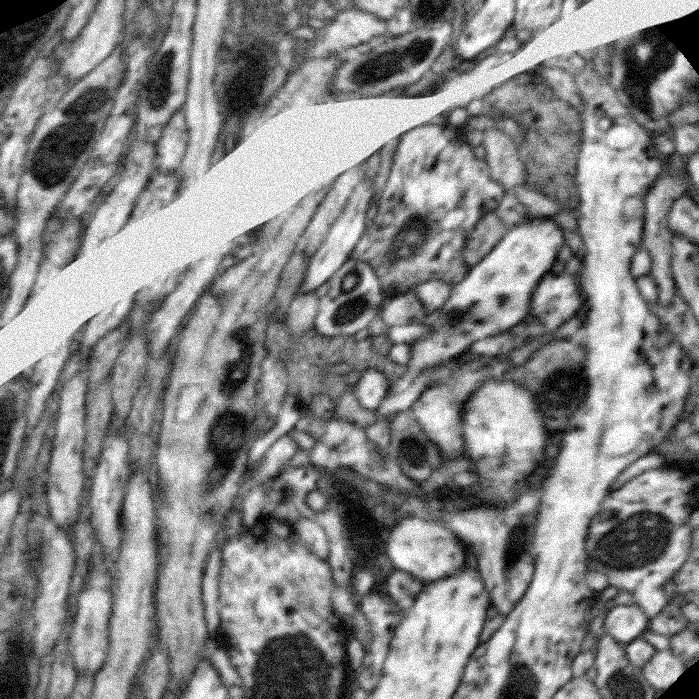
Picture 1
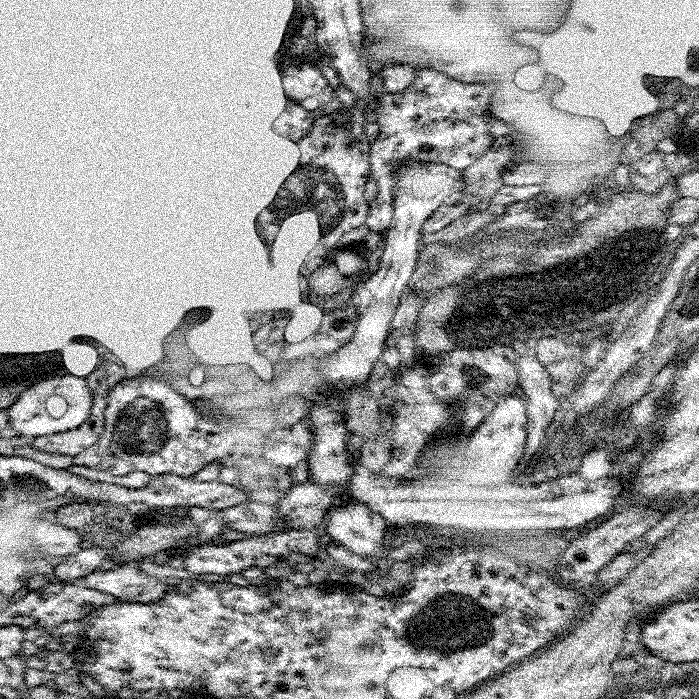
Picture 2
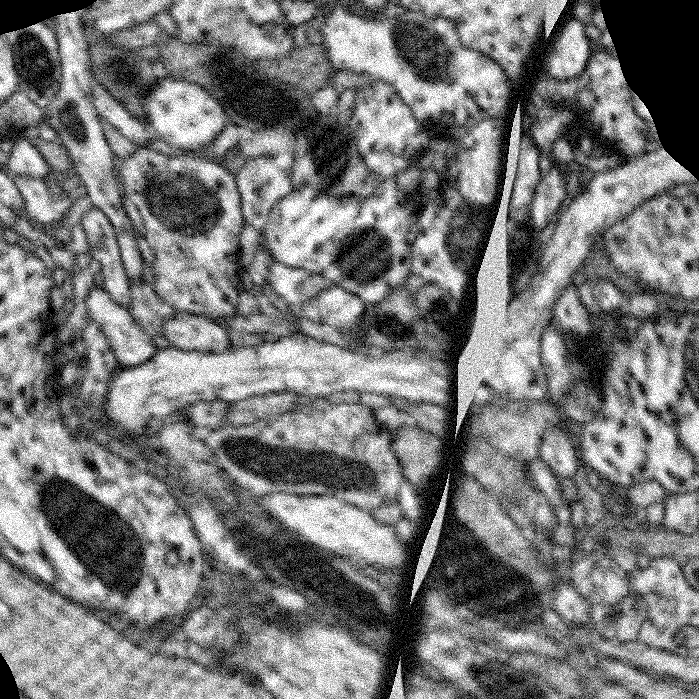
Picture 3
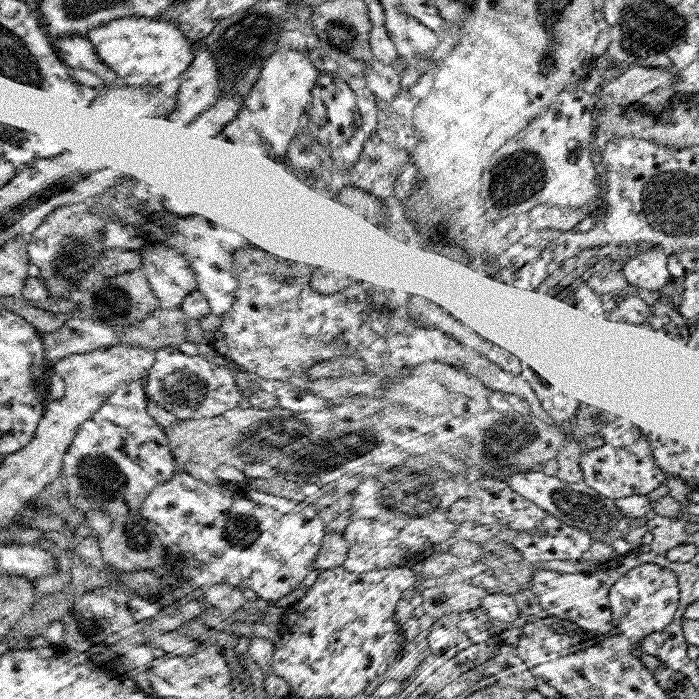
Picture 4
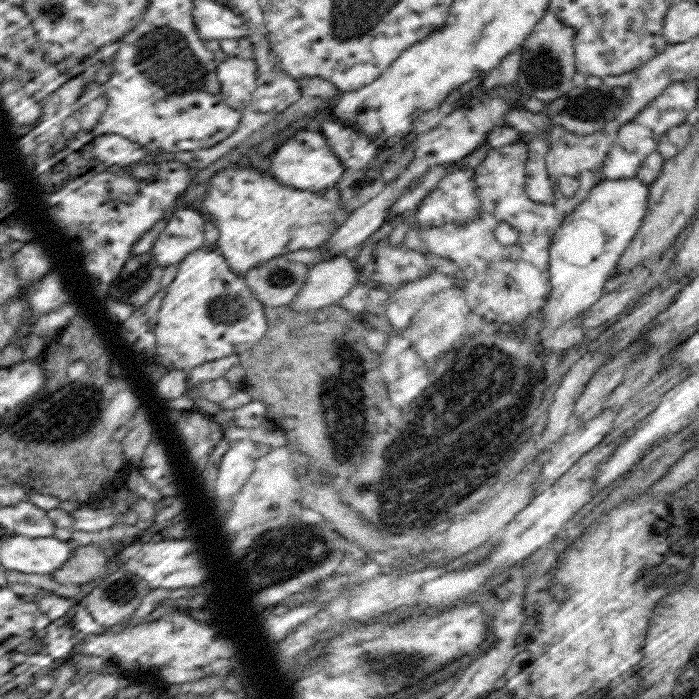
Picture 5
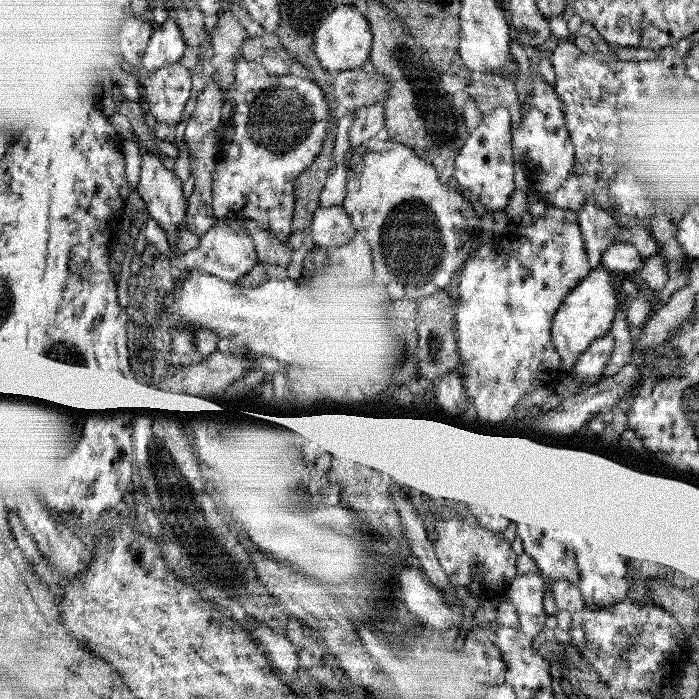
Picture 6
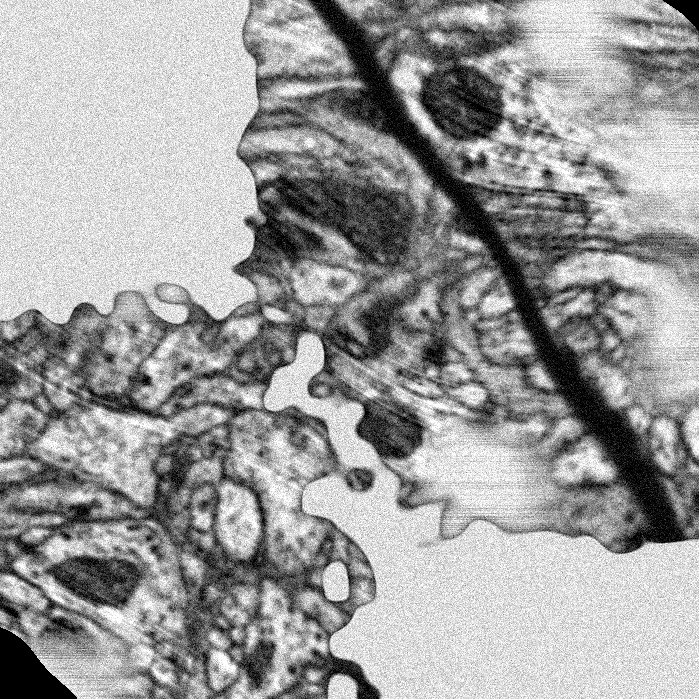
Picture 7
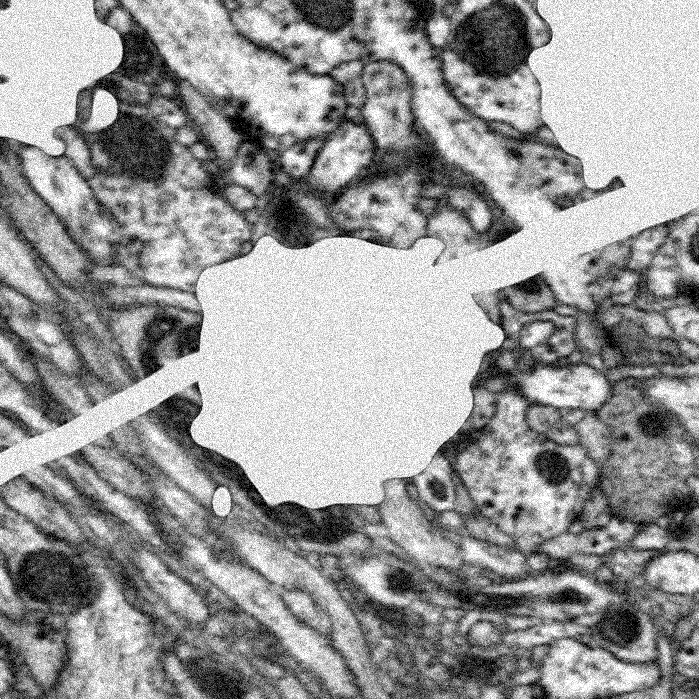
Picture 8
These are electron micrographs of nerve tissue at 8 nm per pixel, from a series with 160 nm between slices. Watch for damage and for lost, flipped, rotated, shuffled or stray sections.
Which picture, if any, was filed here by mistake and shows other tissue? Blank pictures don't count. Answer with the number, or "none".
4

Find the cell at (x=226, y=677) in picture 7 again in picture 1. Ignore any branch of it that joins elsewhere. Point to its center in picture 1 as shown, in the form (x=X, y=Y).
(x=626, y=622)

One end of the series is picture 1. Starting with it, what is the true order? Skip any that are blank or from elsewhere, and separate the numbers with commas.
1, 8, 5, 7, 6, 3, 2

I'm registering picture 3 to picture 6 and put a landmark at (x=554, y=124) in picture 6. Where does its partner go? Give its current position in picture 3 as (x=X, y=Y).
(x=437, y=59)

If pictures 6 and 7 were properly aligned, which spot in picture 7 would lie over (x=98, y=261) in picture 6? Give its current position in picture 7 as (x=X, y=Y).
(x=541, y=189)

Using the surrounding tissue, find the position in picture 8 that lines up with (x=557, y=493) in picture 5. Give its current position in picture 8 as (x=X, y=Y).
(x=137, y=485)

